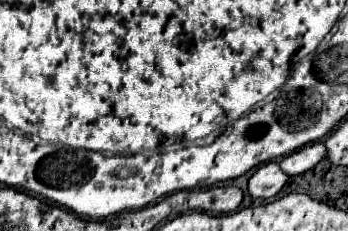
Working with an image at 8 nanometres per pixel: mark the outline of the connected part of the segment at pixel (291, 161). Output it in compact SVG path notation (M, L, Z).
M312 143L312 145L306 145L306 147L290 153L288 157L284 157L280 161L280 169L288 175L300 175L300 173L312 169L314 165L318 165L318 161L322 161L324 157L326 157L324 143Z

